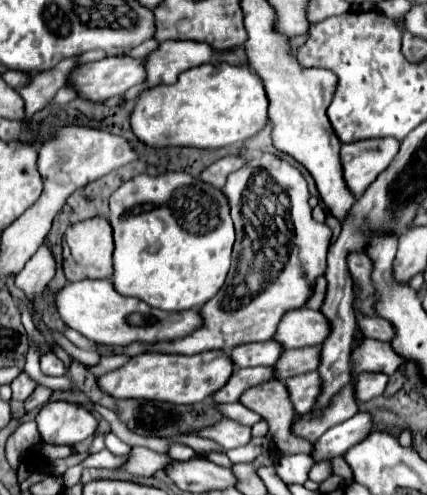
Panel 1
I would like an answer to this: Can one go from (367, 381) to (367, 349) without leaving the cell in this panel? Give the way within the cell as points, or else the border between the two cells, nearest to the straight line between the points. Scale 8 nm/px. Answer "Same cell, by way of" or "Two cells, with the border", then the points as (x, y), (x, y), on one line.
Two cells, with the border (357, 373), (384, 373), (387, 374), (389, 377), (393, 378)

